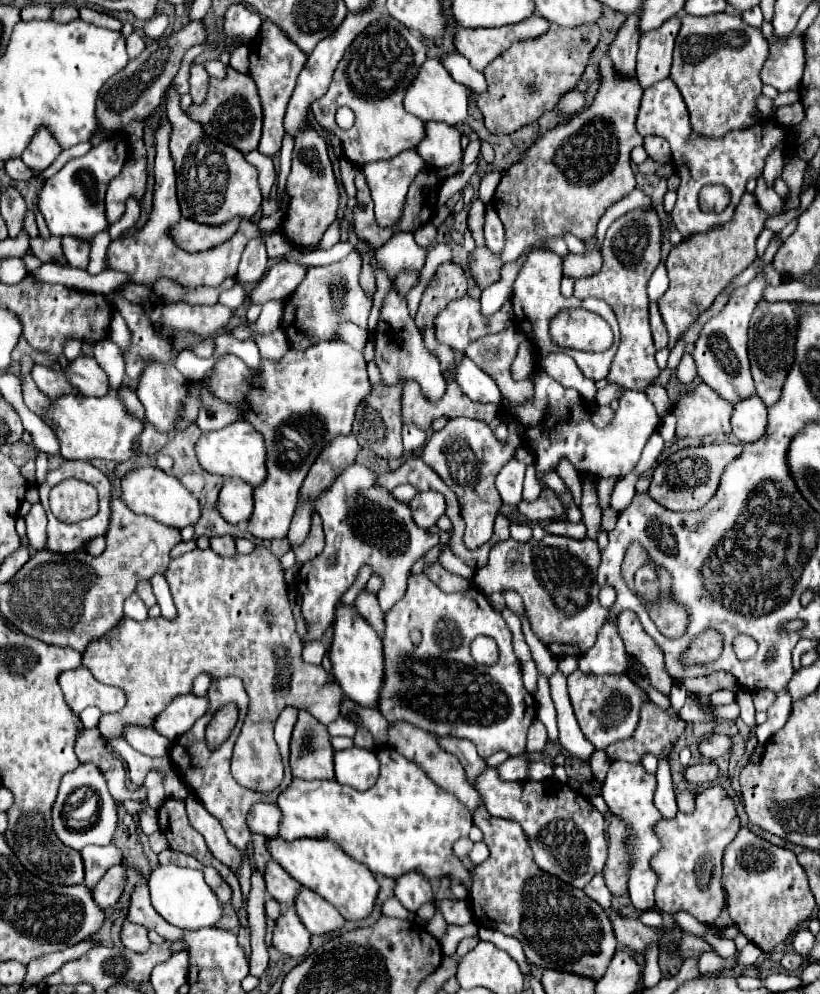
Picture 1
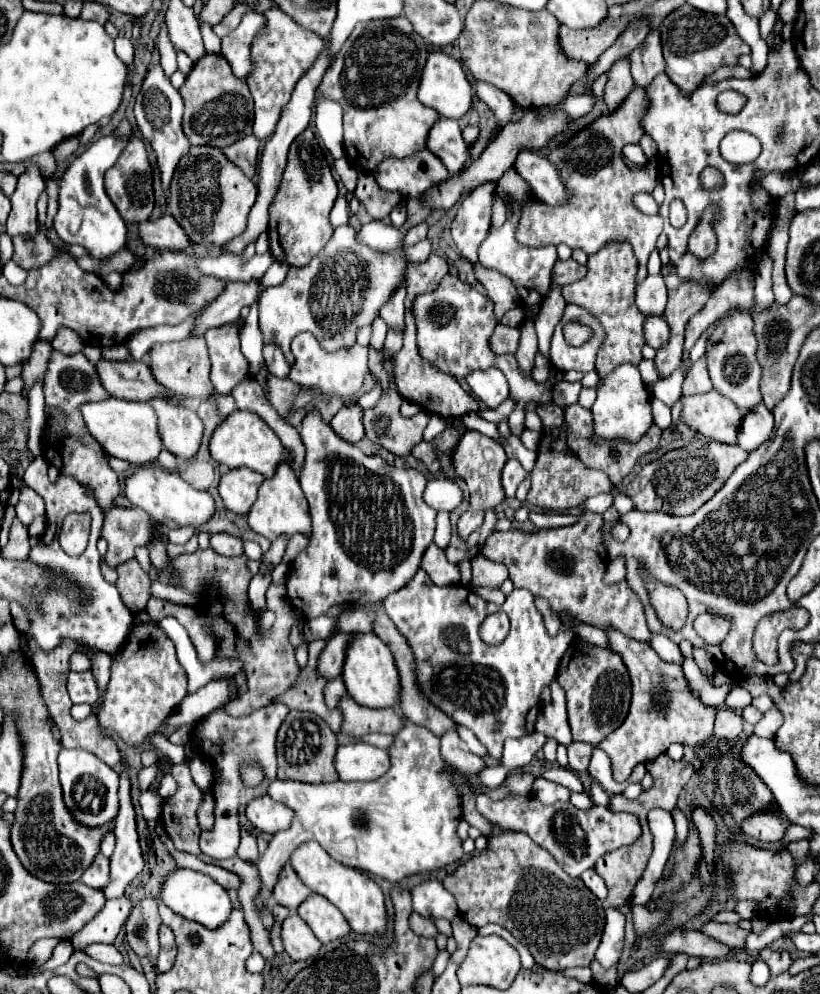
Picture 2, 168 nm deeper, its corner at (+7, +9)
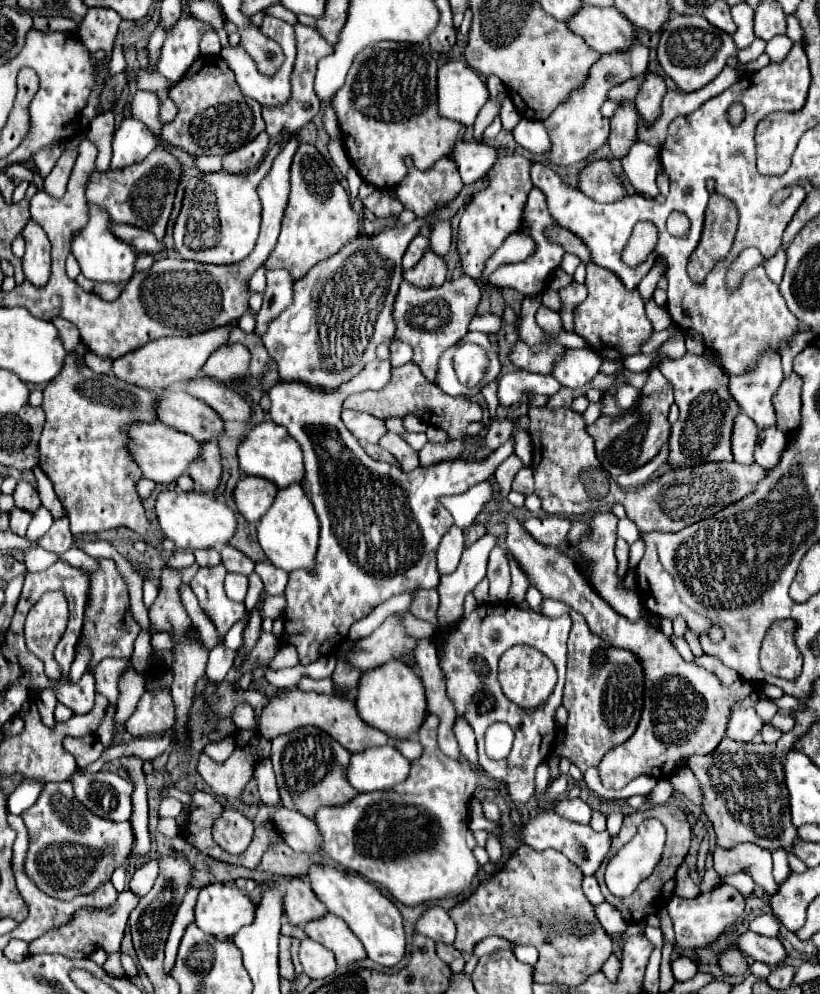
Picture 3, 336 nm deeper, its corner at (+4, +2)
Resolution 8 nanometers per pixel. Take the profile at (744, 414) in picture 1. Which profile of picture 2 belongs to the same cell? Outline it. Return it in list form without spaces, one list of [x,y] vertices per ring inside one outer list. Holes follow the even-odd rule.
[[[760,403],[752,413],[744,415],[742,427],[740,427],[740,437],[738,437],[738,445],[742,449],[756,451],[764,441],[770,439],[774,429],[774,417],[772,413],[766,409],[764,403]]]

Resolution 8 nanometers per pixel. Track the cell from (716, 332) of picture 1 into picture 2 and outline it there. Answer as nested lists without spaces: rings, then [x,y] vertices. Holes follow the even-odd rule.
[[[736,313],[734,317],[724,319],[708,339],[708,347],[706,347],[708,371],[714,389],[720,395],[732,399],[744,413],[752,411],[756,405],[762,403],[762,393],[760,393],[762,367],[756,359],[756,349],[758,349],[758,341],[754,335],[754,319],[746,313]]]

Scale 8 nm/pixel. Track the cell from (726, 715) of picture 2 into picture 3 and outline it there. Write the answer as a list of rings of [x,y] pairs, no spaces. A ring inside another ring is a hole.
[[[739,708],[739,710],[731,712],[731,716],[729,716],[725,736],[731,740],[749,742],[749,740],[753,740],[755,734],[759,734],[761,726],[763,726],[763,720],[757,716],[757,712],[753,708]]]

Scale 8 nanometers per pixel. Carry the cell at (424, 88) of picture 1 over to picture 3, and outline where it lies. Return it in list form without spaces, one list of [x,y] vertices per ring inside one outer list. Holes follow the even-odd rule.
[[[447,62],[437,72],[437,112],[443,118],[473,126],[477,112],[489,100],[481,76],[463,62]]]

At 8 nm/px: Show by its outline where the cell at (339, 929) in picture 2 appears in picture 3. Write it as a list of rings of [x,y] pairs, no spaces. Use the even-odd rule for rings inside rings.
[[[333,914],[321,916],[319,920],[305,924],[303,930],[307,932],[307,936],[311,940],[329,948],[335,954],[335,960],[339,966],[347,966],[347,964],[367,956],[359,938],[349,930],[349,926],[341,918],[337,918]]]

